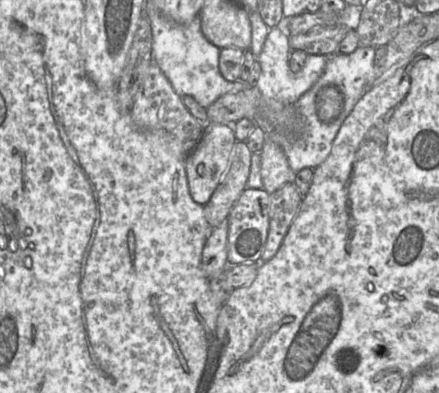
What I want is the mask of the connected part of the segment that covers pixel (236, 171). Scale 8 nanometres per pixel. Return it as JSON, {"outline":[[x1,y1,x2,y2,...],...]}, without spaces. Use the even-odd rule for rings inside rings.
{"outline":[[236,141,226,171,209,202,203,206,206,221,212,229,228,217,247,187,251,158,252,152,246,141]]}

